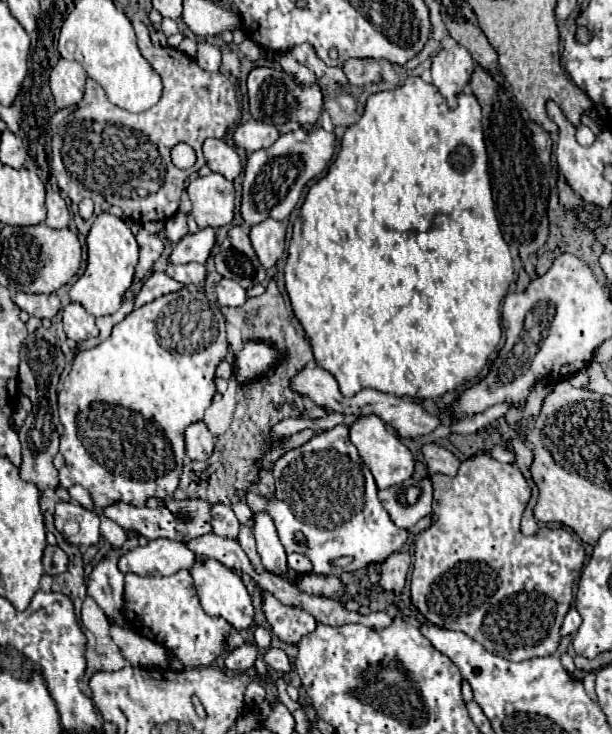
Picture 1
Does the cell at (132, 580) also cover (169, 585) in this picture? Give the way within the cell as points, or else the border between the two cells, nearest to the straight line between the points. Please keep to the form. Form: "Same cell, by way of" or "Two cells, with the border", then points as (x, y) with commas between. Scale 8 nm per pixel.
Same cell, by way of (151, 590)

